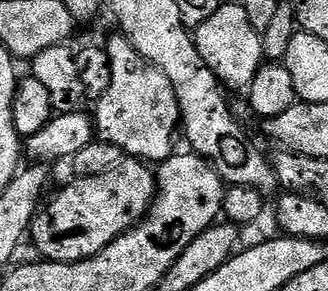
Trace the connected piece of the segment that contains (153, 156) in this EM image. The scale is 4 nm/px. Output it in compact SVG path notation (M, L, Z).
M114 34L106 42L105 50L110 56L111 84L95 103L94 126L99 137L101 134L105 143L133 159L148 164L165 162L177 149L175 138L182 126L178 96L174 96L170 80L157 66L147 62L124 35Z

